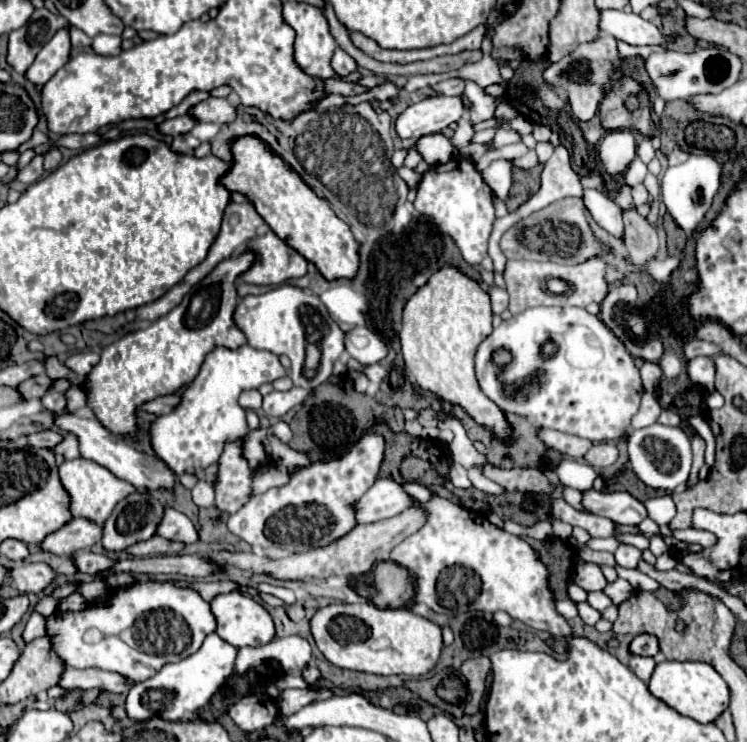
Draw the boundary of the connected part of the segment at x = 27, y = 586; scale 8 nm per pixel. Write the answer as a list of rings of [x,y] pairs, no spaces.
[[[31,563],[25,567],[13,567],[9,571],[11,583],[21,593],[35,593],[41,595],[57,577],[57,573],[47,563]]]

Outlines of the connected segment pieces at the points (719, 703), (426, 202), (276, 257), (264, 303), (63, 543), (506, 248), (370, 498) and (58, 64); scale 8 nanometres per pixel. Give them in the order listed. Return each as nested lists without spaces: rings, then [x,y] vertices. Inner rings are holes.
[[[663,661],[655,667],[655,673],[649,681],[649,691],[665,701],[671,709],[687,715],[699,723],[713,723],[723,711],[729,709],[729,687],[723,677],[709,663],[679,663]]]
[[[455,157],[443,165],[429,167],[429,171],[423,173],[423,179],[417,189],[415,209],[423,217],[431,219],[439,233],[449,235],[457,243],[463,259],[469,265],[481,263],[481,259],[487,255],[487,239],[495,221],[495,207],[493,191],[485,183],[477,165],[471,159]]]
[[[271,231],[251,241],[249,249],[257,249],[257,261],[247,273],[241,275],[241,279],[247,283],[275,287],[289,279],[299,279],[307,273],[307,259],[293,247],[285,245],[285,241],[281,241]]]
[[[281,285],[275,291],[267,291],[263,295],[251,295],[239,301],[235,311],[235,323],[239,329],[245,331],[249,345],[255,349],[267,349],[275,355],[287,355],[291,359],[291,381],[295,387],[315,389],[317,385],[325,383],[331,377],[333,363],[339,359],[339,355],[345,351],[343,345],[343,331],[337,327],[337,323],[329,317],[325,305],[317,295],[313,295],[307,289]],[[307,337],[317,337],[317,345],[321,349],[321,359],[315,369],[315,377],[307,379],[303,375],[305,365],[305,349],[307,349]]]
[[[79,517],[79,519],[71,519],[59,531],[51,533],[41,543],[41,547],[55,555],[73,555],[79,549],[89,549],[95,543],[99,543],[101,533],[103,533],[101,525],[93,525],[93,521]]]
[[[567,197],[551,203],[549,207],[529,215],[527,219],[513,225],[501,237],[501,251],[507,259],[533,259],[533,261],[553,261],[559,265],[577,265],[589,261],[589,257],[601,257],[607,249],[591,231],[587,223],[587,207],[581,197]]]
[[[377,479],[373,487],[353,505],[355,523],[377,523],[403,513],[411,503],[411,497],[393,479]]]
[[[61,27],[53,39],[39,51],[35,63],[27,71],[27,79],[35,85],[45,85],[53,73],[57,73],[67,61],[71,53],[71,41],[69,41],[69,27]]]

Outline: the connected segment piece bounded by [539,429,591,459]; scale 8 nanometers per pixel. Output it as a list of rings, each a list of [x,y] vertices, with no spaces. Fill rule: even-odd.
[[[541,429],[539,437],[549,447],[557,449],[559,453],[563,453],[565,457],[571,457],[571,459],[583,459],[585,453],[591,449],[591,441],[585,441],[581,437],[567,435],[561,431],[553,431],[553,429]]]

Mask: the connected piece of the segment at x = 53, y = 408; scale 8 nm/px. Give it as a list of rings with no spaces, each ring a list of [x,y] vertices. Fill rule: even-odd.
[[[59,379],[53,383],[53,387],[47,391],[47,395],[41,399],[41,405],[45,411],[49,413],[61,413],[61,409],[65,409],[65,397],[63,393],[69,389],[69,381]]]

